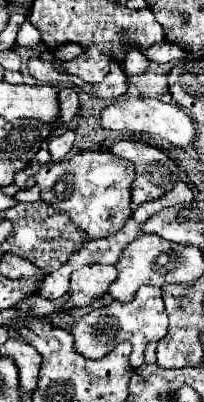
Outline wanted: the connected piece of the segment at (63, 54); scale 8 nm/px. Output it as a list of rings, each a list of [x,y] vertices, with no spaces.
[[[63,44],[63,46],[57,48],[55,56],[57,56],[59,60],[71,60],[71,58],[79,56],[81,52],[83,52],[83,48],[81,48],[79,44]]]

